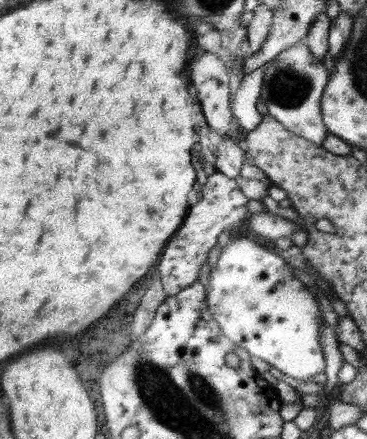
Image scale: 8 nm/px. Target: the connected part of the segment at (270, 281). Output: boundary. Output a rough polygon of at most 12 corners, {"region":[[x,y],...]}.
{"region":[[276,251],[212,268],[221,331],[293,377],[326,370],[317,298]]}

